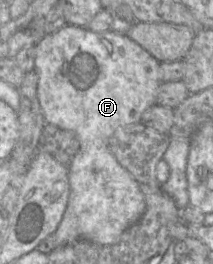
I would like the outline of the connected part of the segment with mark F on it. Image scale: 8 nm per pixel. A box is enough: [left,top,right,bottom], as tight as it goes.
[35,25,162,247]

